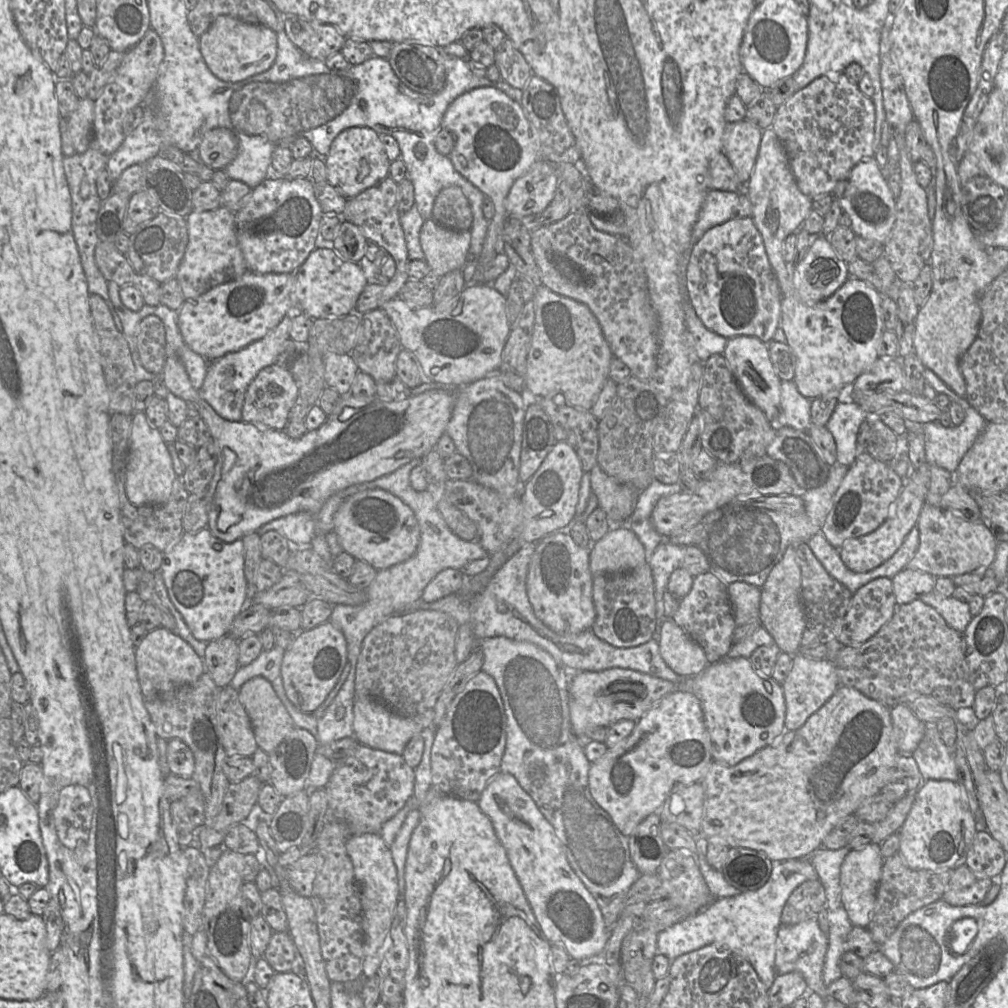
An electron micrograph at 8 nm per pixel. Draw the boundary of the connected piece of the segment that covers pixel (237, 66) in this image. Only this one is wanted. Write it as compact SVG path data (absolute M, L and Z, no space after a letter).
M227 15L218 16L199 37L201 54L211 72L224 82L243 81L268 70L277 56L277 32Z

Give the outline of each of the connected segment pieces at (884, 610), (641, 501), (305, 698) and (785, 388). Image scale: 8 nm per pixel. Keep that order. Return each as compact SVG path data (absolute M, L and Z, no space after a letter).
M879 577L871 580L852 594L847 612L841 621L837 639L843 646L858 646L873 637L893 616L896 605L892 580Z
M654 478L649 487L639 494L636 507L627 522L627 526L643 544L648 563L649 557L651 557L657 546L664 539L652 524L651 515L653 509L660 498L679 493L683 488L680 482L663 484Z
M330 621L309 630L299 631L295 634L291 645L285 649L281 663L281 677L287 698L300 711L305 713L313 712L323 703L336 685L347 661L347 643L345 637Z
M793 380L781 381L780 411L777 418L770 422L772 428L789 426L796 430L808 431L811 426L810 406L811 400L800 394Z

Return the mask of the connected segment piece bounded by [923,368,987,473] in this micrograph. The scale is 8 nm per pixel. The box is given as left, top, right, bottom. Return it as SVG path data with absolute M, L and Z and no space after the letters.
M925 368L926 381L937 391L946 394L952 401L957 402L965 411L964 421L954 427L944 427L939 422L926 422L923 424L925 436L926 462L936 465L951 473L955 473L962 458L972 447L976 439L987 425L985 418L969 403L966 397L961 397L949 388L931 369Z

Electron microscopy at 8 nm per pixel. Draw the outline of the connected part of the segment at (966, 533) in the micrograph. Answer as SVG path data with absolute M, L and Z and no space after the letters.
M925 502L916 526L919 530L919 546L906 567L934 577L953 577L992 566L998 541L981 520L967 521L949 510Z

